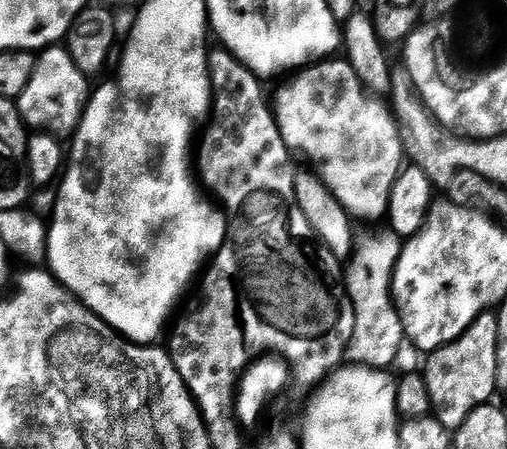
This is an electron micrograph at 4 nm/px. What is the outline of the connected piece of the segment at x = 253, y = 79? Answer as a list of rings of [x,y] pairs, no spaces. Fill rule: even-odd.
[[[218,48],[210,54],[212,121],[205,127],[207,130],[202,138],[202,147],[196,150],[196,170],[201,183],[204,186],[206,183],[205,189],[224,208],[242,208],[246,198],[280,198],[272,192],[294,192],[296,169],[290,159],[292,151],[282,138],[278,119],[274,117],[271,103],[268,98],[266,102],[266,94],[258,82],[261,82],[259,75],[251,72],[229,50]]]

